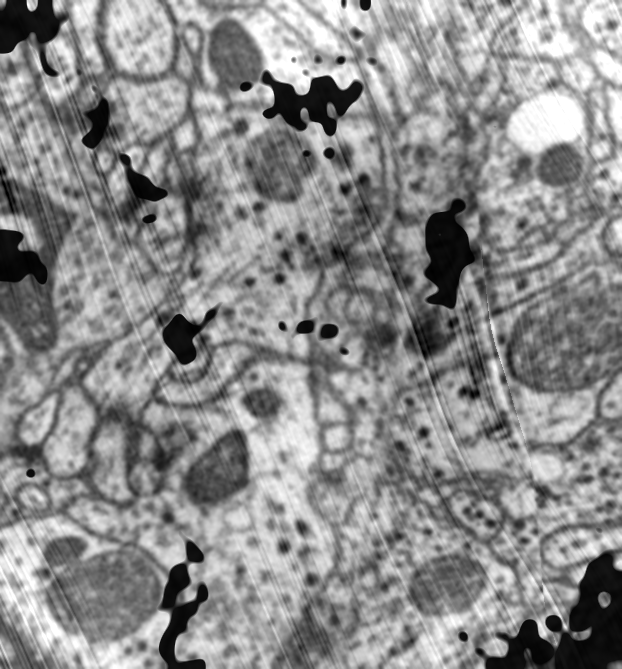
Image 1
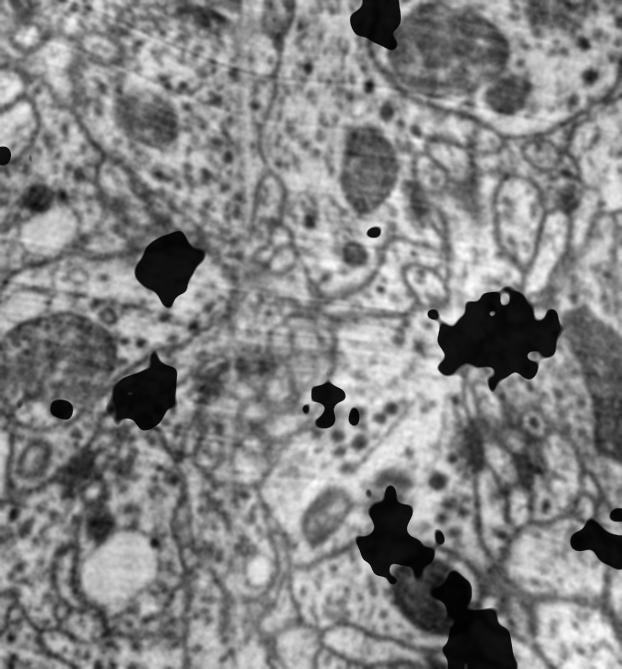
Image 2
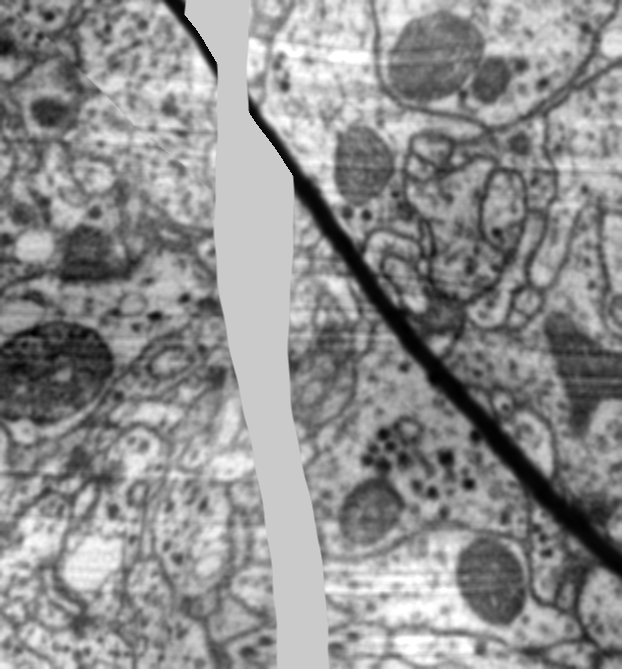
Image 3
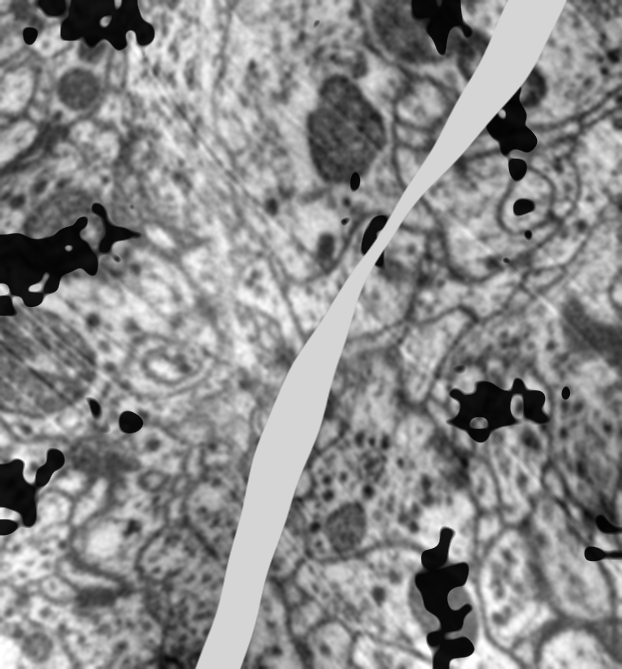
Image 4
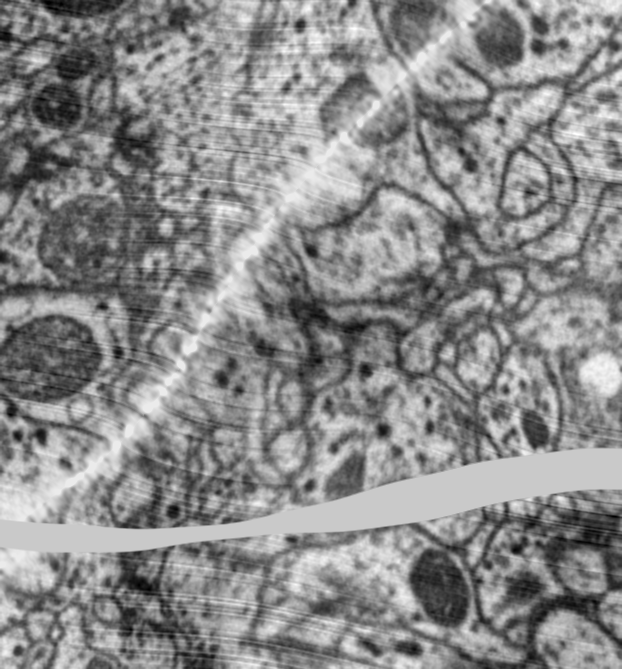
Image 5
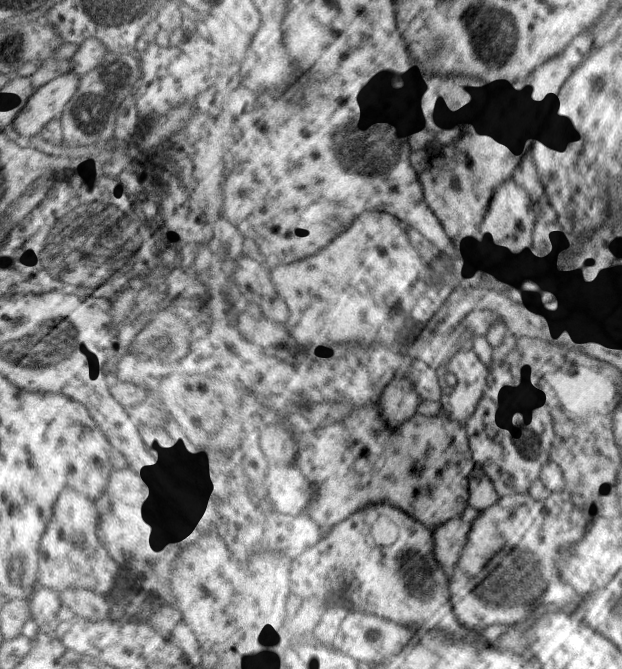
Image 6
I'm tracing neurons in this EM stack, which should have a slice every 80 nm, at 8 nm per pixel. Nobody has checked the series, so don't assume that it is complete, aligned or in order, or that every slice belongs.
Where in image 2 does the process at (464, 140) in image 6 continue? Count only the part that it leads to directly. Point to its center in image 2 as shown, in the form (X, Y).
(395, 450)

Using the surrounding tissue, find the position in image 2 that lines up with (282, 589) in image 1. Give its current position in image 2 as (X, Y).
(298, 94)

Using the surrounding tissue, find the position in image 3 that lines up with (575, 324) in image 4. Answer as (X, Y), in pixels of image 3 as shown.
(571, 357)

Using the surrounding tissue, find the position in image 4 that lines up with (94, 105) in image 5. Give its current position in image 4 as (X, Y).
(109, 92)

